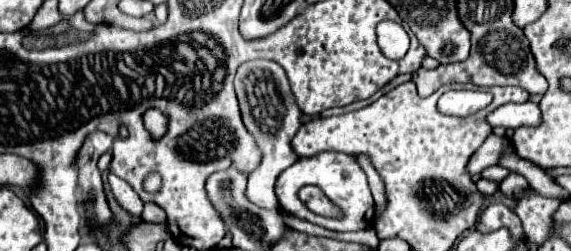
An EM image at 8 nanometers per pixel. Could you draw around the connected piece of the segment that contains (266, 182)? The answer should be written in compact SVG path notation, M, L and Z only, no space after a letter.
M270 60L244 62L236 72L234 88L236 88L238 102L240 102L242 122L244 122L246 130L254 136L256 146L262 154L260 166L248 176L246 194L248 194L250 202L254 202L256 206L274 210L274 208L278 208L278 200L276 200L276 194L274 194L276 178L280 176L282 170L292 166L298 158L292 150L290 140L294 138L296 130L300 128L302 112L294 104L294 96L290 92L288 78L286 78L284 70L276 62L270 62Z

